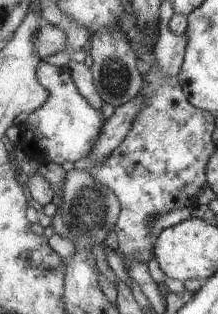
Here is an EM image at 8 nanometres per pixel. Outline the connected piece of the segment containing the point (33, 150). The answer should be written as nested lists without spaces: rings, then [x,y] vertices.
[[[44,60],[36,66],[35,76],[38,83],[49,93],[44,105],[26,114],[24,123],[19,126],[20,137],[16,145],[24,151],[32,161],[46,163],[53,161],[64,165],[65,161],[72,164],[86,157],[100,135],[101,125],[106,121],[102,111],[98,112],[82,97],[74,85],[68,67],[48,64]]]

